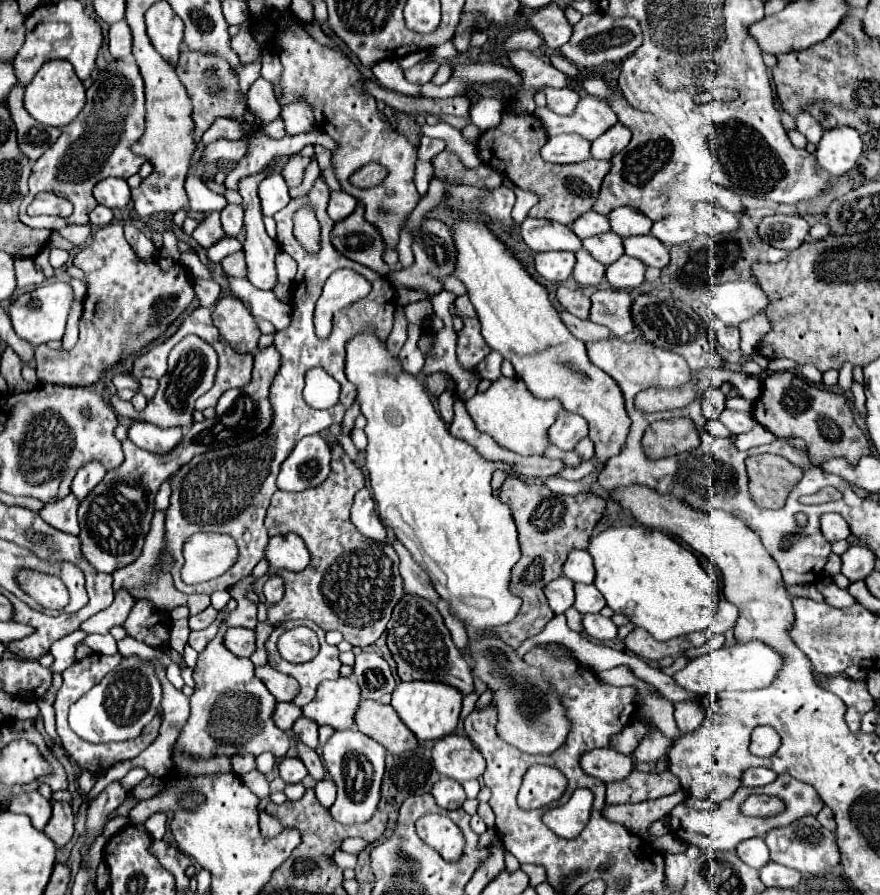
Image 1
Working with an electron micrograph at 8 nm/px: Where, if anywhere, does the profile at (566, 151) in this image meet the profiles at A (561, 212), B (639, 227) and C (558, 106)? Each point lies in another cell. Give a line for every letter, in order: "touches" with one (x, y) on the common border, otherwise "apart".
A: touches (558, 163)
B: apart
C: apart

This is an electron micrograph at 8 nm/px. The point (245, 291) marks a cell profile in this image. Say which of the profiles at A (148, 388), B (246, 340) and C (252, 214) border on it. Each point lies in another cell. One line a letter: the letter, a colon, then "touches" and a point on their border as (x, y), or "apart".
A: apart
B: touches (246, 304)
C: touches (255, 285)

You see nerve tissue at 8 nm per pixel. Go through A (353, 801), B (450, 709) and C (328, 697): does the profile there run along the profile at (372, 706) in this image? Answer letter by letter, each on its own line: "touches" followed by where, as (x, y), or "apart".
A: touches (373, 739)
B: touches (405, 723)
C: touches (355, 713)

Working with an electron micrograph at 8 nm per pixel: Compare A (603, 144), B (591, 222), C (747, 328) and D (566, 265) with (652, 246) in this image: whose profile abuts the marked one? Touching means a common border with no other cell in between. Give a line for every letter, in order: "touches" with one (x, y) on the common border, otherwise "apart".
A: apart
B: apart
C: apart
D: apart

